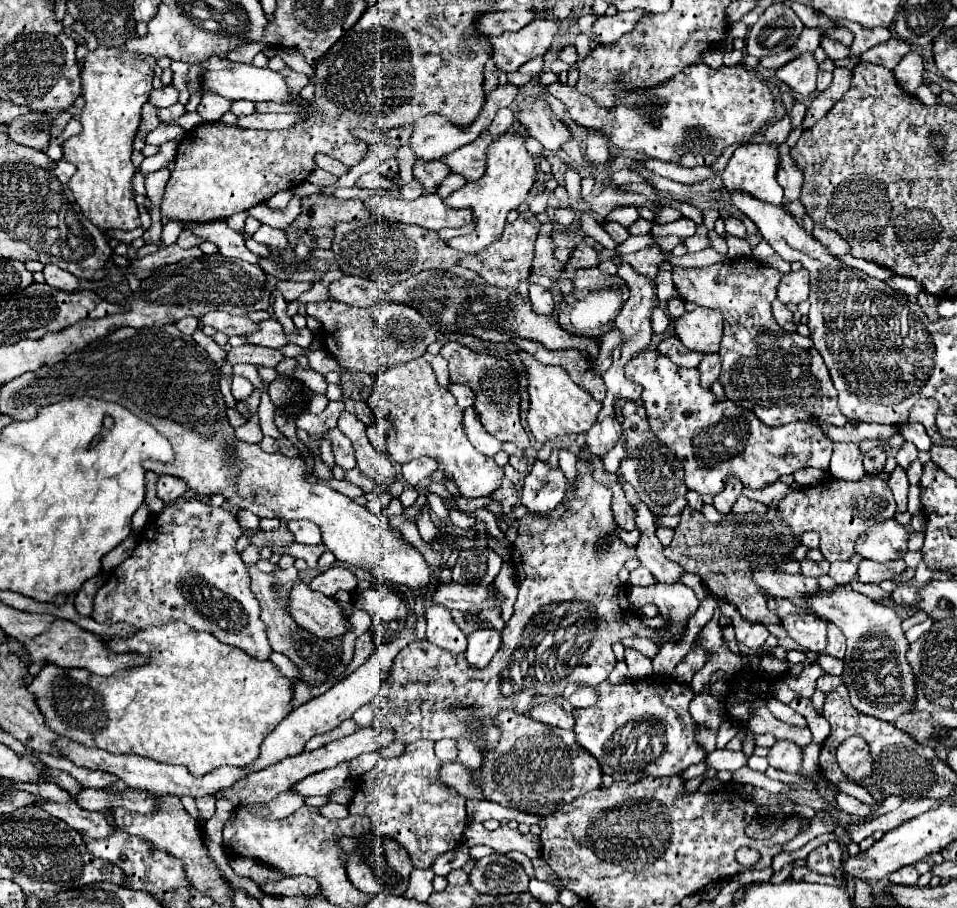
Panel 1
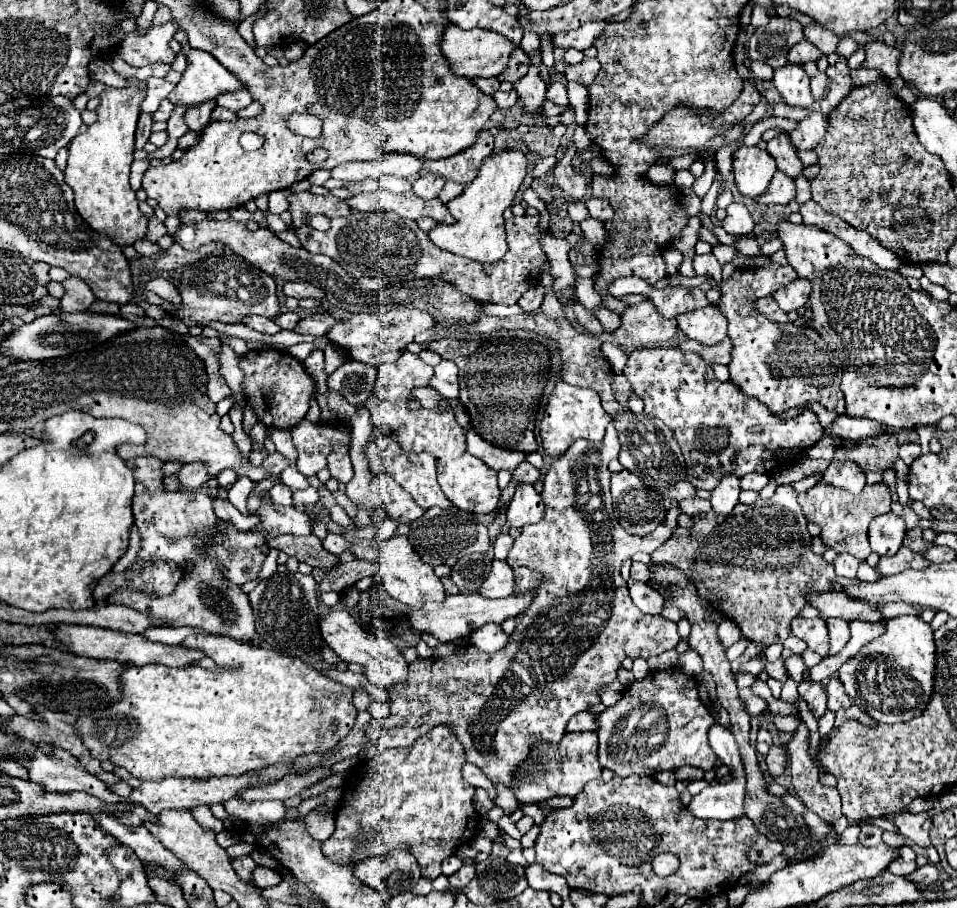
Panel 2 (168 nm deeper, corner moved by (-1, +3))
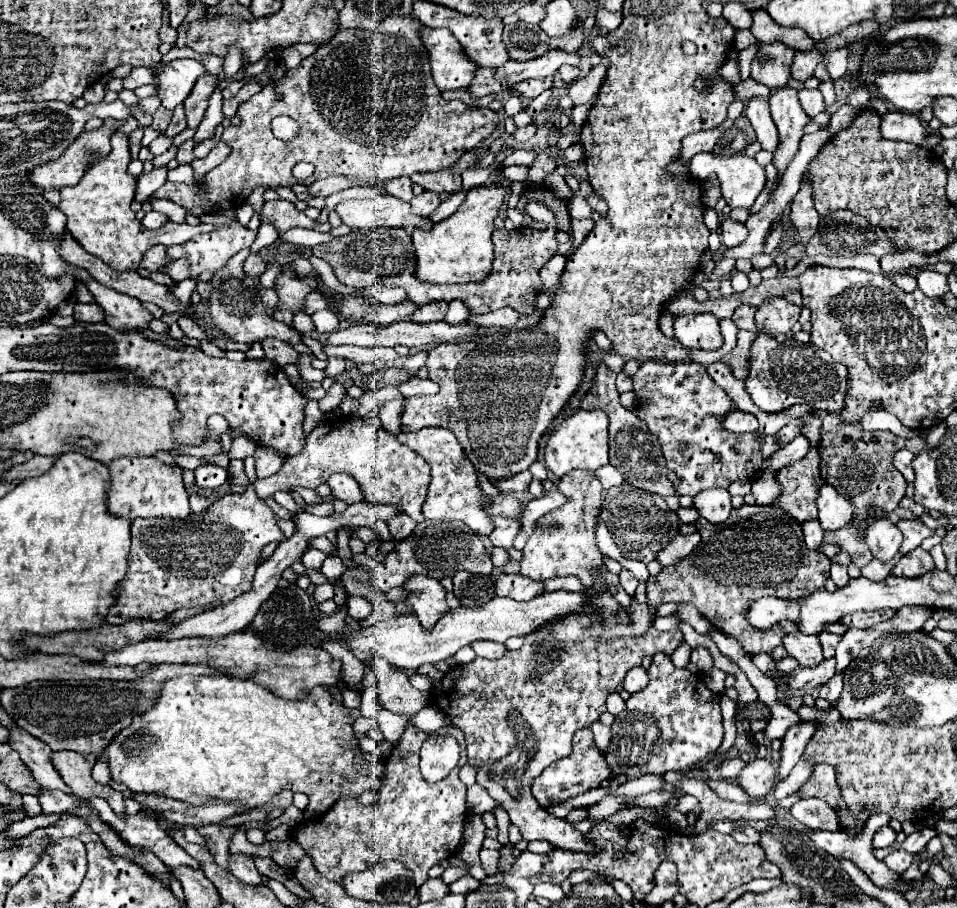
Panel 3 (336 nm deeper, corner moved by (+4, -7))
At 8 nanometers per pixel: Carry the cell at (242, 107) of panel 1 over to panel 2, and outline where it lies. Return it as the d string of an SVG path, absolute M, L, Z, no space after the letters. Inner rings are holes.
M237 90L237 94L221 94L221 98L217 98L217 104L237 112L251 104L251 94L247 90Z

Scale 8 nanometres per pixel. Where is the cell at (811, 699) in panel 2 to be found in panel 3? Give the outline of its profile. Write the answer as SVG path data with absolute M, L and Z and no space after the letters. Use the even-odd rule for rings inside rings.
M802 720L794 726L788 728L788 732L782 738L782 760L778 766L778 776L786 778L790 770L798 764L798 760L804 754L804 748L812 734L816 732L816 722L814 720Z

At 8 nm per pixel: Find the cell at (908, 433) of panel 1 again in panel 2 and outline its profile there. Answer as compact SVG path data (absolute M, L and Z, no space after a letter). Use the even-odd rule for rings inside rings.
M837 416L829 426L823 428L825 436L837 434L841 438L857 440L863 436L873 436L873 434L883 434L885 428L881 428L879 422L867 420L867 418L851 418L851 416Z

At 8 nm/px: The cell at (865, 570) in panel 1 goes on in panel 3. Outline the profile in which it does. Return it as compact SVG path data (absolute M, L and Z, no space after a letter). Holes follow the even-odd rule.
M916 548L908 554L904 554L896 566L892 568L892 574L894 576L904 576L904 578L916 578L916 576L922 576L926 572L934 570L934 560L932 556L922 550L922 548Z

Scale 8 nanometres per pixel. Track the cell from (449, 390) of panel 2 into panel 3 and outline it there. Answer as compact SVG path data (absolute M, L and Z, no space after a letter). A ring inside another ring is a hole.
M414 376L414 380L408 380L408 384L402 384L398 390L402 392L404 398L416 396L416 394L418 396L432 396L432 394L436 394L440 390L440 386L436 382L432 382L432 380L424 380L424 378Z

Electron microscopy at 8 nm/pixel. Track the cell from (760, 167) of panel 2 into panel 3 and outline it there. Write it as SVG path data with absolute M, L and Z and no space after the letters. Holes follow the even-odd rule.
M710 152L696 154L690 162L690 174L696 178L710 178L710 172L714 172L718 176L718 180L722 184L724 200L730 208L750 208L766 184L764 168L754 158L748 158L742 152L730 154L730 156L712 156Z

